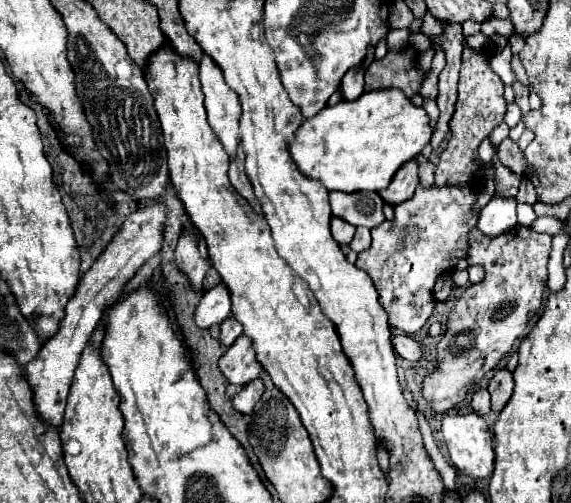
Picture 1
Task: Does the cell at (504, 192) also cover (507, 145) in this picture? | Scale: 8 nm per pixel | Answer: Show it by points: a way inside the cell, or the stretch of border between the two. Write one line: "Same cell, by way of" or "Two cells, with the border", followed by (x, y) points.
Two cells, with the border (496, 155), (501, 164), (505, 165), (505, 168), (521, 176)

